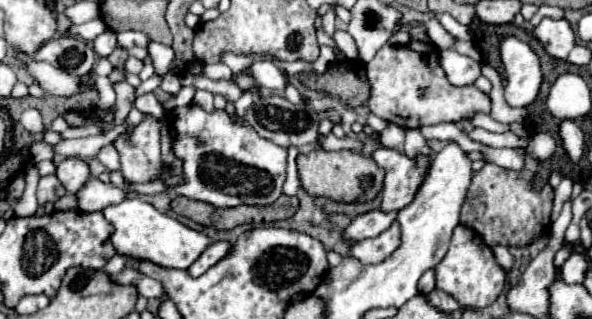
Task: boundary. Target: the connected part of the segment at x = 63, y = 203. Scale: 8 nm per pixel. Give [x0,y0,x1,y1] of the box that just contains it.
[54,194,78,210]

